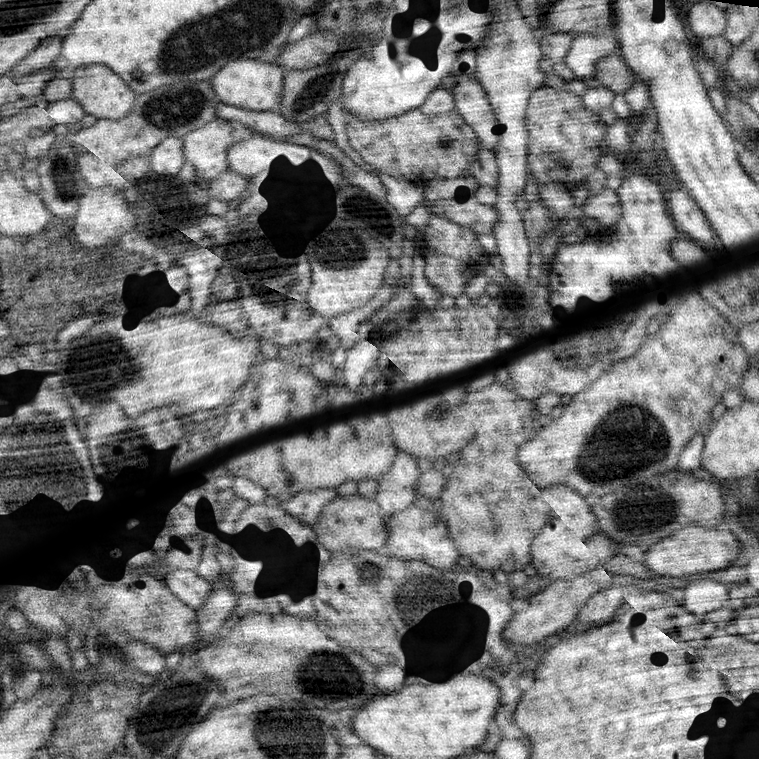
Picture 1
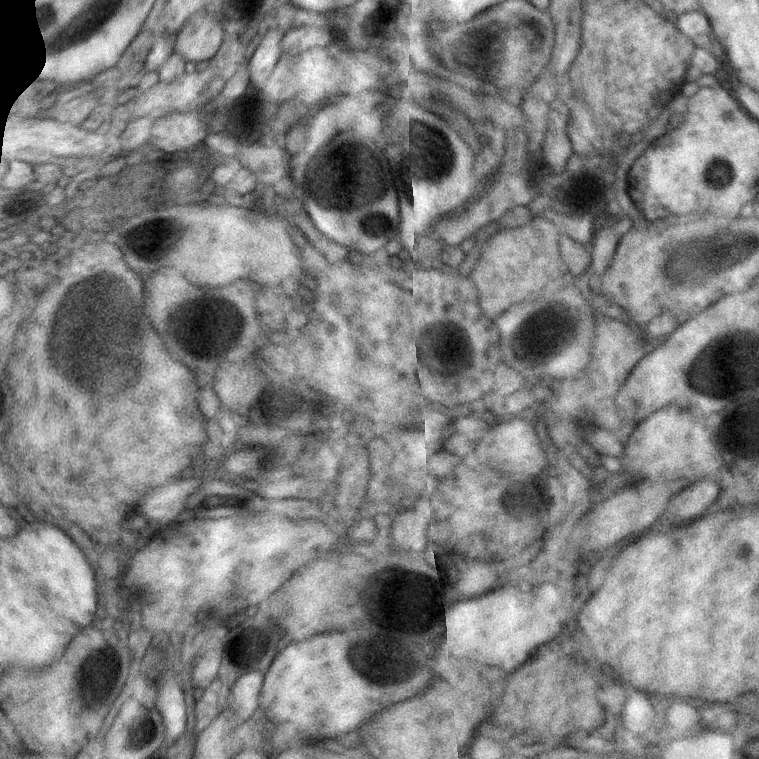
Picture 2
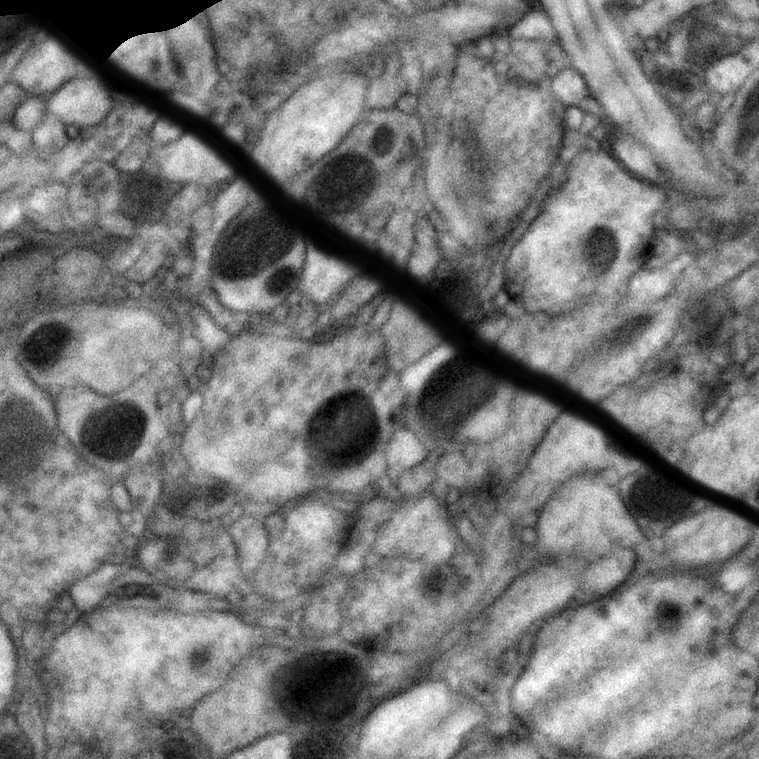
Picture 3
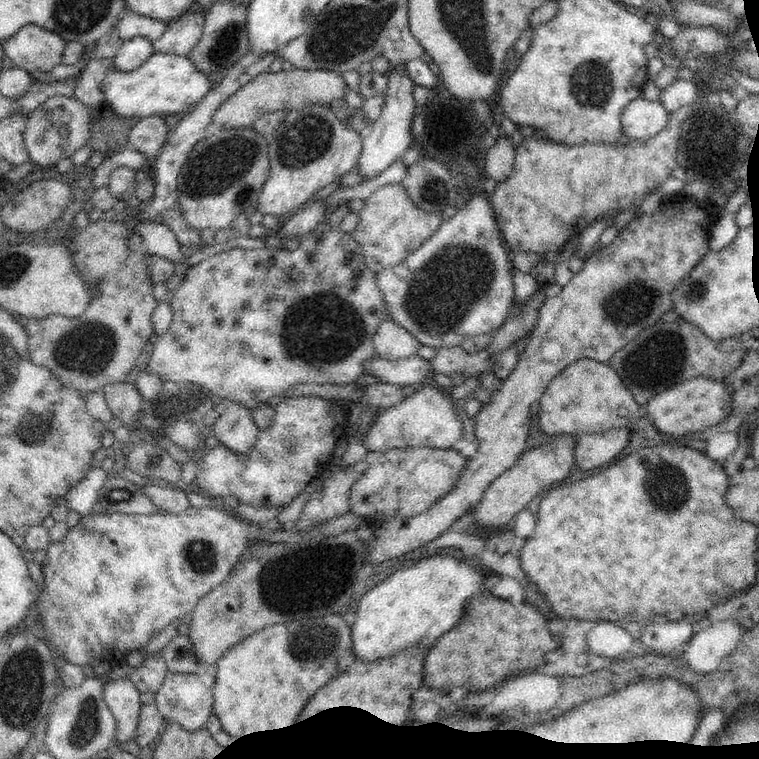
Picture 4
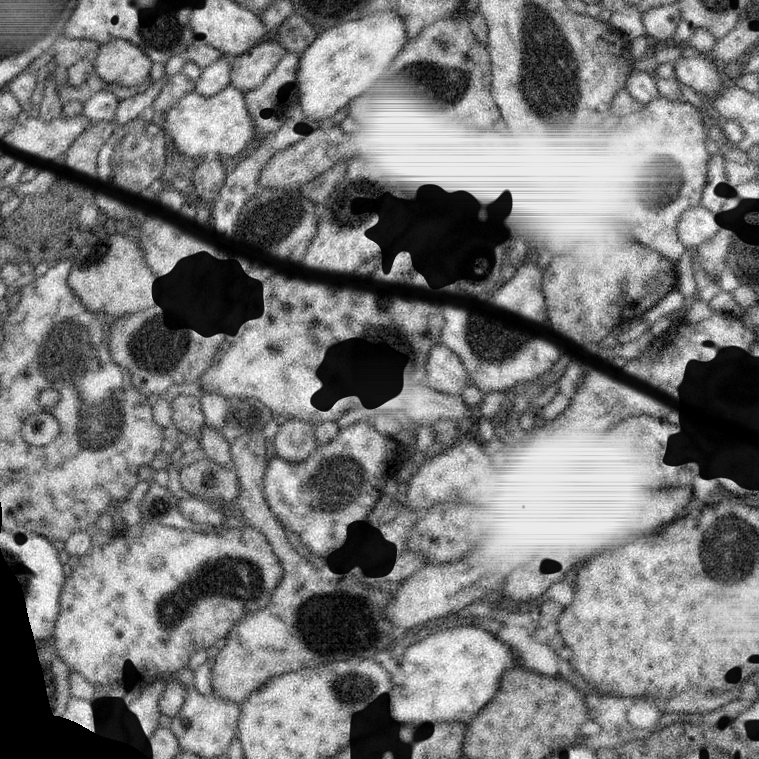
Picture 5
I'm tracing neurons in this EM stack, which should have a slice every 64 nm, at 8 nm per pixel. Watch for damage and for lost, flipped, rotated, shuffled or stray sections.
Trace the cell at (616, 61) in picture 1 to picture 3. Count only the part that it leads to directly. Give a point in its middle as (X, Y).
(537, 62)

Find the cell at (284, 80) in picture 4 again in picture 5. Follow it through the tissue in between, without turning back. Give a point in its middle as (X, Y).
(321, 150)

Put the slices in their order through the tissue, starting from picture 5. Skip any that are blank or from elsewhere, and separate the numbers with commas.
5, 4, 3, 2, 1

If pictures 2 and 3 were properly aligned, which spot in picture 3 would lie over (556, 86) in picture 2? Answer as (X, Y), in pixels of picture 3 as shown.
(426, 190)

